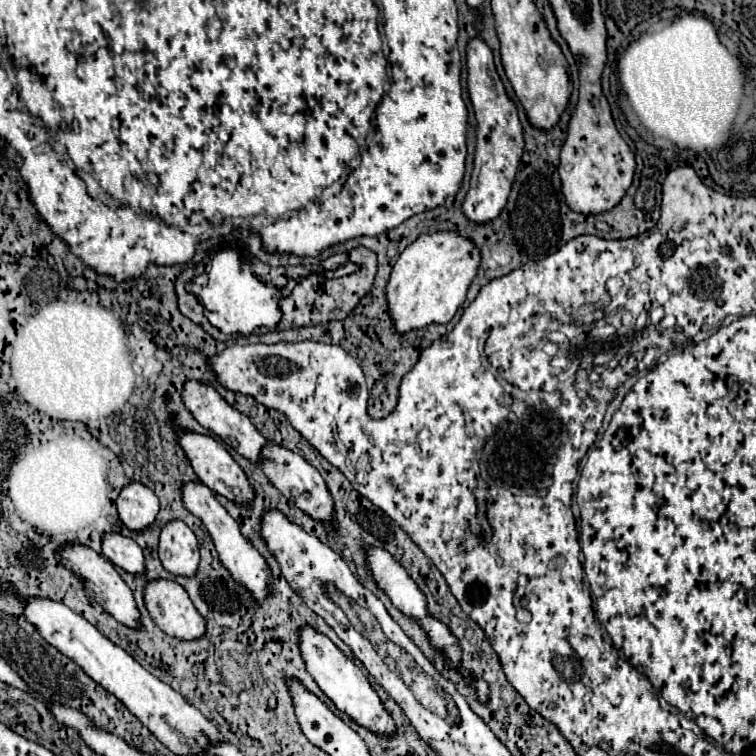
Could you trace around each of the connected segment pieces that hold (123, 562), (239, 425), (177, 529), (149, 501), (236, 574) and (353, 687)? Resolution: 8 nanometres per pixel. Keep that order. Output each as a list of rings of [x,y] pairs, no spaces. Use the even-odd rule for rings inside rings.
[[[120,532],[102,534],[102,554],[114,566],[120,566],[130,574],[144,572],[144,556],[140,546],[132,538],[122,536]]]
[[[188,380],[182,388],[182,402],[190,410],[190,414],[208,430],[212,430],[216,436],[220,436],[228,446],[234,446],[238,454],[242,454],[248,460],[260,462],[260,448],[266,444],[266,438],[254,428],[254,424],[240,414],[236,408],[232,408],[218,392],[214,386],[198,382],[198,380]]]
[[[170,520],[160,532],[160,560],[164,568],[176,576],[194,576],[200,554],[198,540],[190,526],[180,520]]]
[[[130,482],[128,486],[124,486],[116,504],[120,520],[130,530],[142,530],[150,526],[158,514],[156,494],[140,482]]]
[[[184,482],[182,486],[182,502],[186,506],[188,512],[192,512],[194,516],[198,516],[206,530],[210,532],[216,550],[220,554],[222,564],[228,568],[228,572],[232,574],[234,580],[238,580],[244,588],[248,588],[252,592],[252,598],[256,602],[264,600],[270,594],[270,574],[268,574],[268,564],[266,560],[258,554],[258,550],[254,550],[254,546],[240,534],[240,526],[236,524],[236,520],[220,506],[220,502],[216,500],[214,492],[208,490],[208,486],[204,486],[202,482]]]
[[[304,624],[298,630],[298,648],[300,648],[302,660],[306,664],[306,670],[312,674],[312,678],[322,688],[322,692],[336,704],[336,708],[340,708],[360,726],[370,728],[378,736],[392,736],[396,732],[396,726],[394,726],[390,714],[384,710],[384,706],[382,706],[380,698],[376,696],[376,692],[372,690],[368,678],[354,664],[354,660],[348,658],[328,636],[318,632],[314,626]]]

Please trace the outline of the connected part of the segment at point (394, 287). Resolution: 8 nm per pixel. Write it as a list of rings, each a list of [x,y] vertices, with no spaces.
[[[456,230],[420,234],[396,260],[386,286],[390,316],[396,332],[424,328],[428,324],[448,324],[466,300],[470,282],[480,266],[478,246]]]

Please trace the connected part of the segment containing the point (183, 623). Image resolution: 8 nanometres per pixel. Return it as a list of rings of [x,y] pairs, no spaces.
[[[158,578],[146,582],[144,604],[154,624],[168,636],[194,640],[206,632],[204,618],[196,612],[186,590],[176,580]]]

